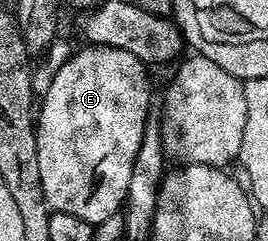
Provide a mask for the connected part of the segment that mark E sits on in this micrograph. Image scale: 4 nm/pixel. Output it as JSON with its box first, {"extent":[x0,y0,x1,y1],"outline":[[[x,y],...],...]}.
{"extent":[34,45,152,225],"outline":[[[83,45],[80,51],[78,48],[57,69],[49,89],[41,96],[35,125],[37,161],[34,166],[39,170],[42,202],[52,212],[69,213],[69,217],[81,217],[81,221],[92,225],[120,214],[129,189],[129,173],[133,173],[133,161],[137,149],[141,149],[141,137],[152,110],[151,79],[147,71],[148,64],[133,57],[133,53],[94,45]]]}

